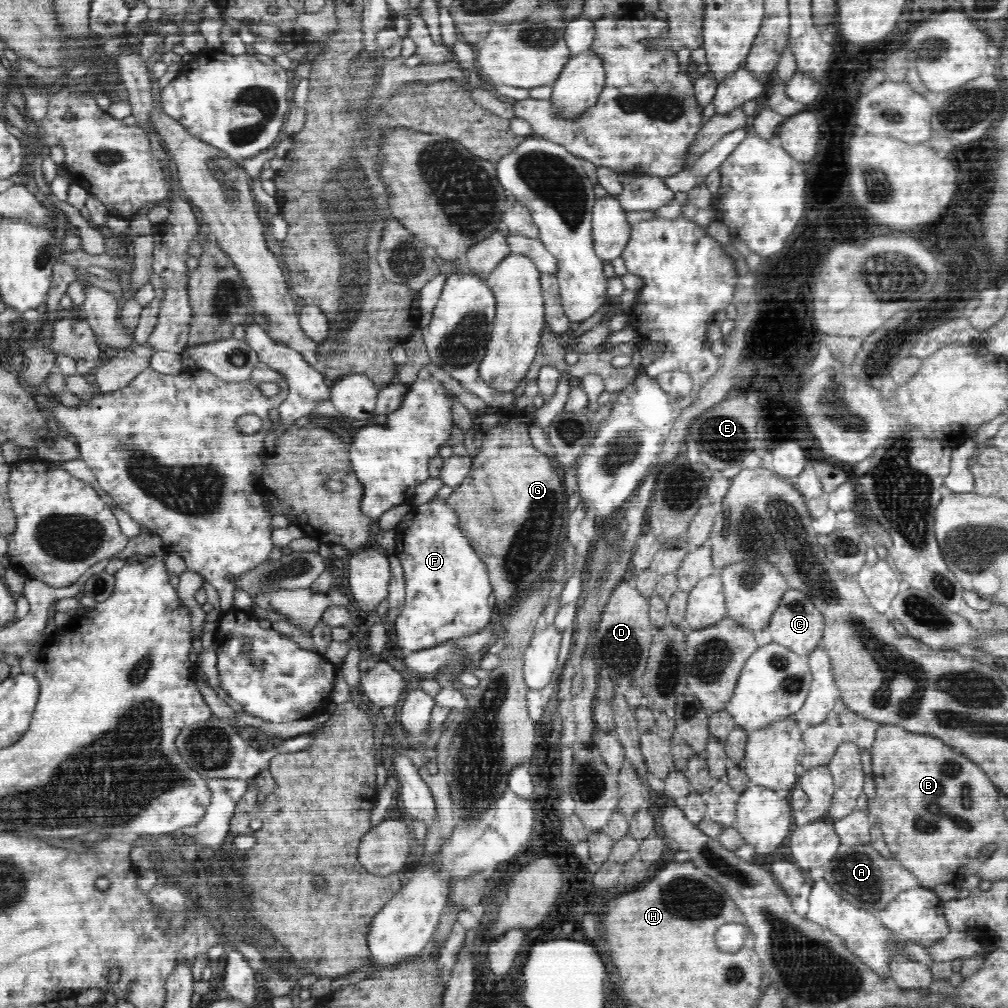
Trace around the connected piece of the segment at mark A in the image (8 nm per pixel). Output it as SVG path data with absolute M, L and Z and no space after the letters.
M858 844L840 852L824 866L826 882L830 884L836 894L864 910L871 910L874 914L884 910L902 892L912 888L921 888L918 879L895 857L886 859L880 855L872 845Z

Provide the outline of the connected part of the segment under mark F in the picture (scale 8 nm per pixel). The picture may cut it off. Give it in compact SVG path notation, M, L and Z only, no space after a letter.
M432 499L427 503L412 506L410 511L408 511L403 516L403 519L396 525L395 531L396 542L398 544L395 548L395 556L400 560L405 576L405 605L404 608L402 608L402 612L395 620L394 630L396 630L396 644L405 654L404 662L406 668L408 668L408 670L414 670L414 672L431 673L435 672L442 665L462 664L462 660L464 659L466 662L468 658L465 658L463 652L457 648L455 639L460 638L461 636L470 636L475 632L480 632L482 628L486 628L486 624L488 624L490 618L492 618L493 588L490 577L488 576L486 563L480 559L476 550L472 549L470 540L466 537L466 533L459 527L459 516L455 513L455 509L452 509L447 505L446 500Z

